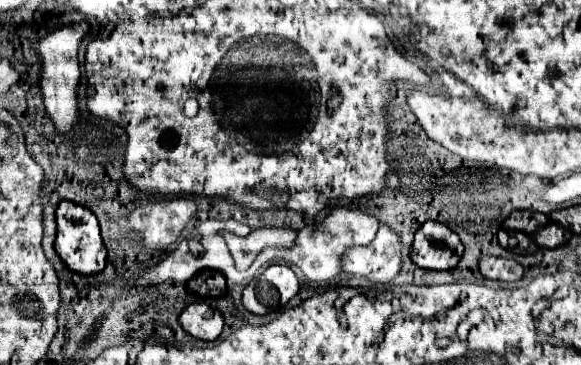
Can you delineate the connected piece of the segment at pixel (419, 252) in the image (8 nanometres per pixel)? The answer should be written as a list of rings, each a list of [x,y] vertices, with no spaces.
[[[426,221],[412,245],[412,261],[424,269],[454,269],[464,253],[460,237],[438,221]]]

